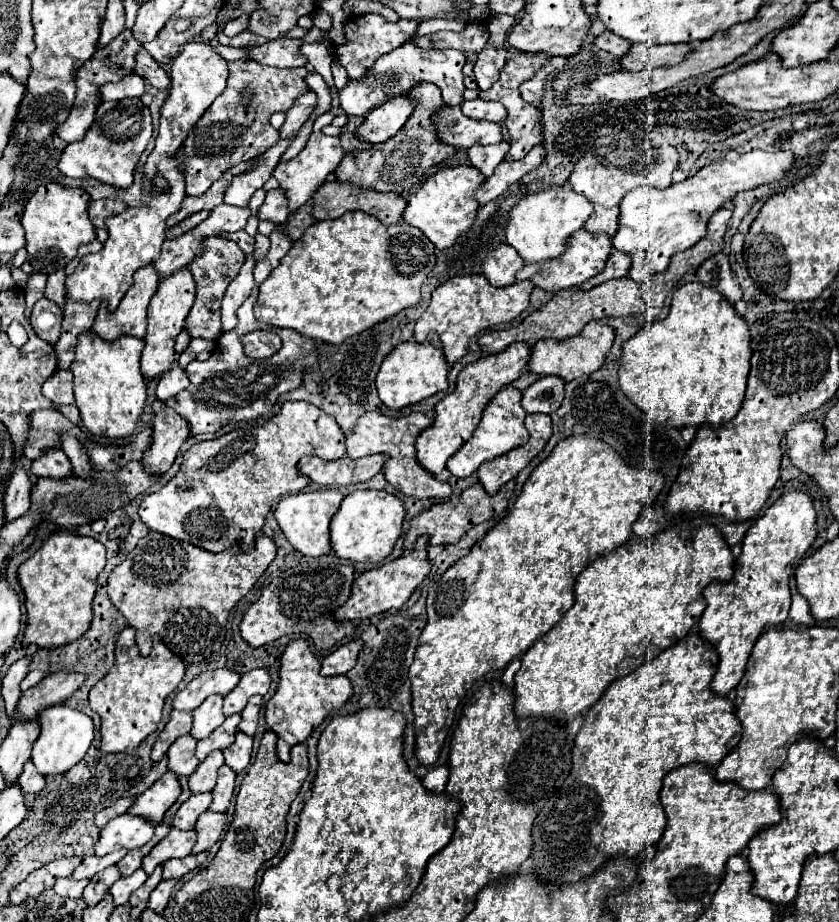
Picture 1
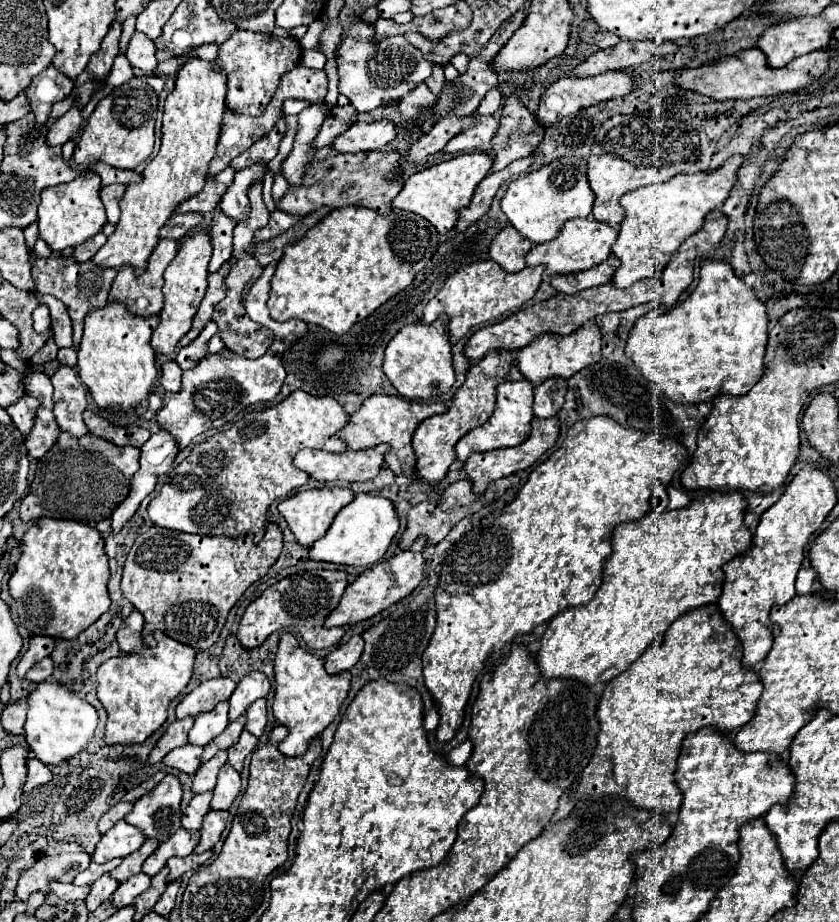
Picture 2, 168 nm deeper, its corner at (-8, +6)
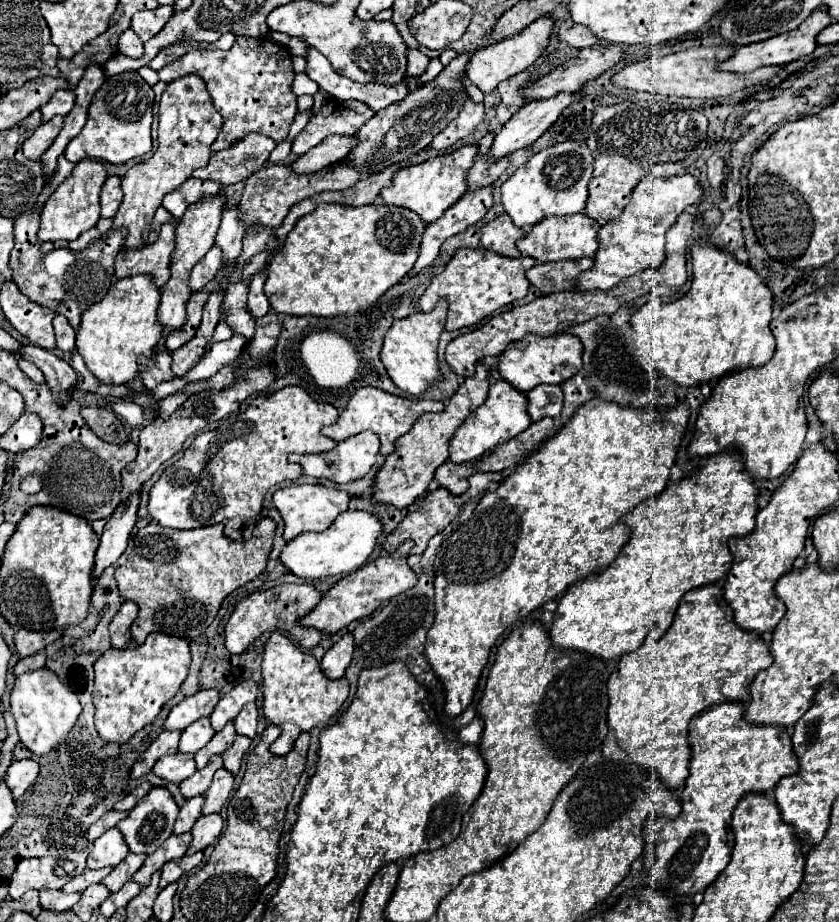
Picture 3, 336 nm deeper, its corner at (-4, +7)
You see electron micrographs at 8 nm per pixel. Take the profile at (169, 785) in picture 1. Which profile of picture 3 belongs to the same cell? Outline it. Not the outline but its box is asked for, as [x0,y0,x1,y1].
[117,786,177,854]

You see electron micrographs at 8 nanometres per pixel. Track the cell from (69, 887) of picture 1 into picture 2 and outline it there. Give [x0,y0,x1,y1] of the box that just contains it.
[49,881,91,901]

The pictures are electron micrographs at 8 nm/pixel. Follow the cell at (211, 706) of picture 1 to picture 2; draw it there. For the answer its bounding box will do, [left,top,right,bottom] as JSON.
[189,703,229,747]

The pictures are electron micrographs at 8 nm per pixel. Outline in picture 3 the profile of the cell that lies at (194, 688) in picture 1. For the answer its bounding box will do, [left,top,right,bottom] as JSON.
[165,688,221,730]

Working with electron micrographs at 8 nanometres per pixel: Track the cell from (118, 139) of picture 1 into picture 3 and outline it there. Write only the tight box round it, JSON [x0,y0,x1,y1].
[65,72,155,164]

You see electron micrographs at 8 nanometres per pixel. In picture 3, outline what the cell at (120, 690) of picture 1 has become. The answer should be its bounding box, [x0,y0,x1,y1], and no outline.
[93,602,191,742]

